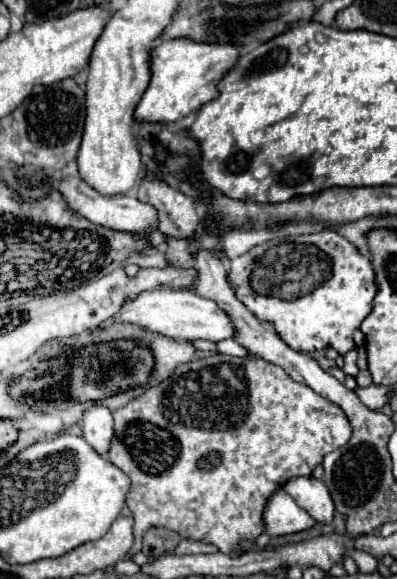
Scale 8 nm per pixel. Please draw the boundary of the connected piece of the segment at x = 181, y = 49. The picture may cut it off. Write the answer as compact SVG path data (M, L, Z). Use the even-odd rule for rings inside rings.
M188 39L162 41L150 55L150 85L134 109L136 123L170 123L178 121L204 103L218 97L216 83L236 63L238 51L234 45L206 45Z

